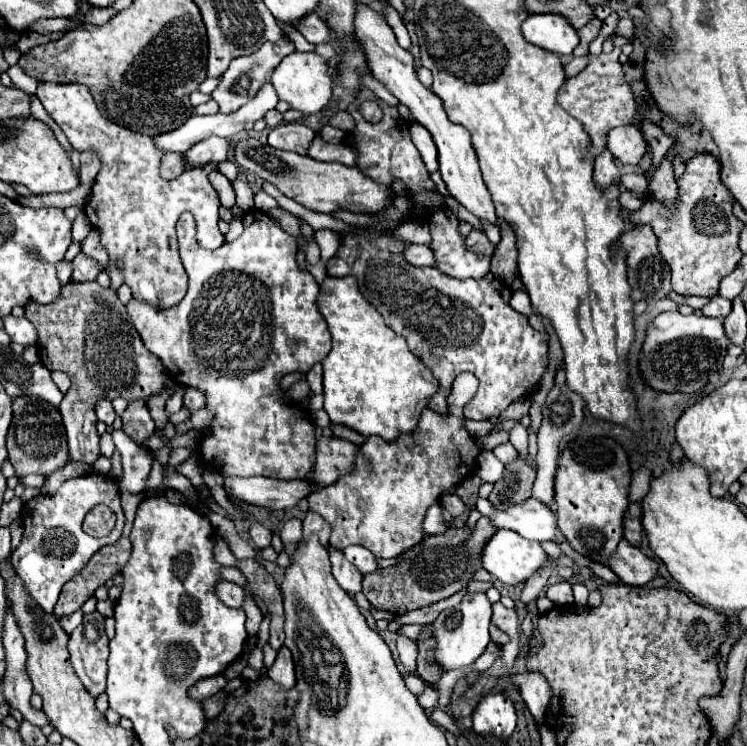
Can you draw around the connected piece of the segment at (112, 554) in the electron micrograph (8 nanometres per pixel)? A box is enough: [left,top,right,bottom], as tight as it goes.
[54,537,130,615]

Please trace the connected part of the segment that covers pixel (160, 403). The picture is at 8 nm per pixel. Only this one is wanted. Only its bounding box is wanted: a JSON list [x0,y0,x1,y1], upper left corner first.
[148,381,172,429]

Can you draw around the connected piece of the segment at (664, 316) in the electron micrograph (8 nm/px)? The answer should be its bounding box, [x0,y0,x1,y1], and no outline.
[640,311,730,393]

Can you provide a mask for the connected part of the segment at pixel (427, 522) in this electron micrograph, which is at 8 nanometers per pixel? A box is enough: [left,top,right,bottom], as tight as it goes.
[424,503,448,535]

